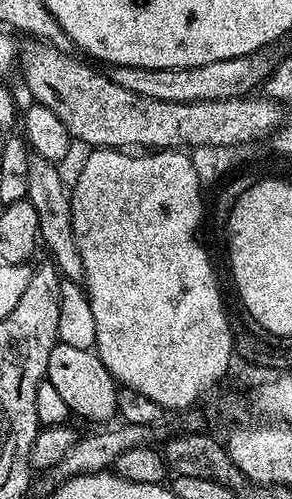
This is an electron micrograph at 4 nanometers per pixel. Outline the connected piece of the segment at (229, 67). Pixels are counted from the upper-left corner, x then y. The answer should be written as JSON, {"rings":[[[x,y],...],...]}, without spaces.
{"rings":[[[259,51],[243,57],[233,57],[227,61],[204,63],[200,67],[168,67],[167,69],[149,69],[148,67],[124,67],[106,65],[104,72],[116,87],[144,95],[148,99],[160,99],[164,103],[196,103],[197,101],[219,101],[229,97],[244,97],[255,92],[257,87],[265,86],[276,64],[269,52]]]}

